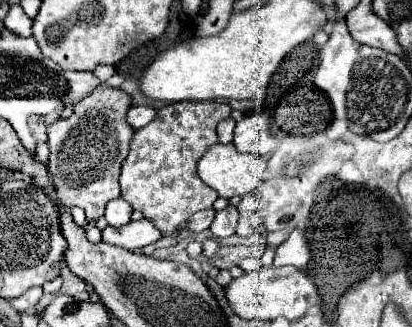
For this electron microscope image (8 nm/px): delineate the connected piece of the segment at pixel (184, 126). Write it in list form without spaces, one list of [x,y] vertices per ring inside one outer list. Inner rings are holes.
[[[179,102],[159,108],[157,116],[135,132],[119,176],[121,196],[161,232],[177,232],[191,214],[211,208],[217,200],[217,192],[197,176],[197,162],[217,142],[215,128],[229,114],[227,102]]]

